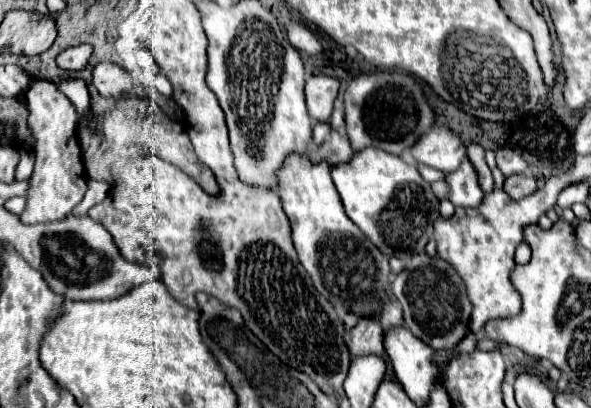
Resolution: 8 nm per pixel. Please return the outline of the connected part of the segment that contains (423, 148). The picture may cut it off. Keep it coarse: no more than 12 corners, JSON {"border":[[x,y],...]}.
{"border":[[433,126],[413,146],[413,158],[455,172],[465,146],[449,128]]}

